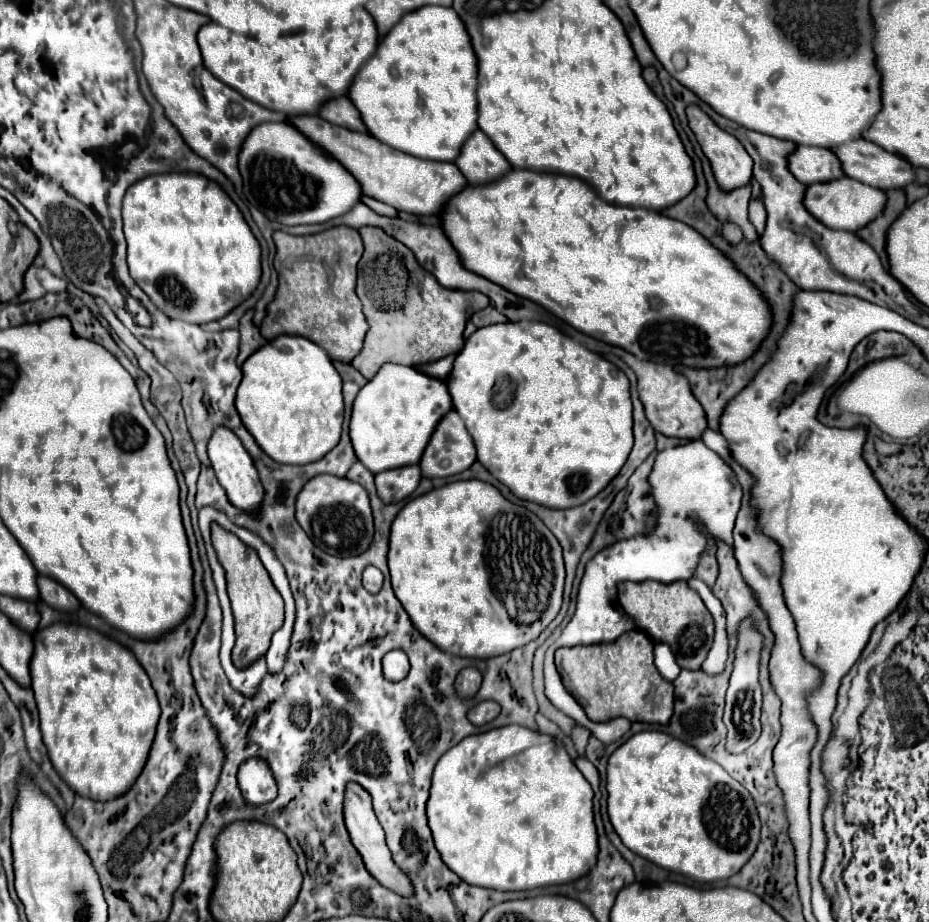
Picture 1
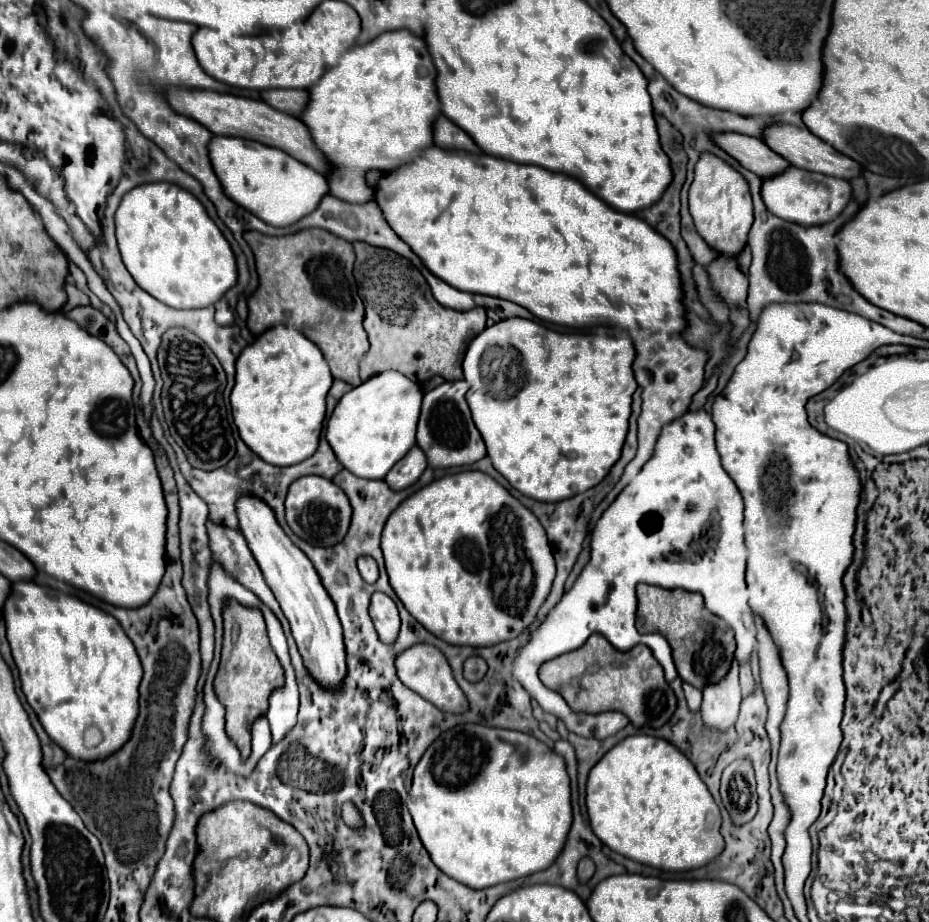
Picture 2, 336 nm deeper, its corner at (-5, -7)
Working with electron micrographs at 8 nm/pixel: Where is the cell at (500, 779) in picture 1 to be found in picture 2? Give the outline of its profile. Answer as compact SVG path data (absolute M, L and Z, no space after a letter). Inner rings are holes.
M460 725L436 739L414 769L408 807L432 861L452 879L486 889L548 869L564 851L572 827L566 761L532 735L484 725Z

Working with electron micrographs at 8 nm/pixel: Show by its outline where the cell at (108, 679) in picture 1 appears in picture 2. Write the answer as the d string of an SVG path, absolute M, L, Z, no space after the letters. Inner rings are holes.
M12 583L12 595L2 611L6 621L6 637L20 671L22 691L50 739L58 743L70 757L82 761L98 761L120 751L120 747L124 747L124 743L130 739L138 717L138 687L142 681L142 663L136 647L120 623L94 605L88 605L66 593L54 593L52 589L36 583ZM90 725L98 727L104 735L102 743L96 747L84 745L84 729Z

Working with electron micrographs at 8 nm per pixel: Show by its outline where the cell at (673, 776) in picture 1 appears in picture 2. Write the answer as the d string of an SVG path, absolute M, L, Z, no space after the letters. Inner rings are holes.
M632 735L614 745L590 771L586 785L586 807L592 831L612 851L638 863L664 871L690 871L712 863L724 851L720 833L722 815L706 783L700 779L692 761L672 743L650 735Z

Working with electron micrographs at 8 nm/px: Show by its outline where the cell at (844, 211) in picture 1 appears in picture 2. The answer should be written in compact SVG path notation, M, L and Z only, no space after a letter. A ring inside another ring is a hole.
M790 167L788 171L784 171L784 175L764 179L762 195L768 211L772 211L776 217L808 227L808 225L824 225L836 219L848 205L852 197L852 187L846 179L816 175L812 171Z

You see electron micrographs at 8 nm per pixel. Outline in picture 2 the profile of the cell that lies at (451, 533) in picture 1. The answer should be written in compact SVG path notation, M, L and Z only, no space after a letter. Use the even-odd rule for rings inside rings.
M462 471L456 475L446 475L422 487L404 503L400 503L400 507L388 517L386 527L382 531L382 551L390 585L408 609L408 613L438 639L460 647L492 647L496 643L518 637L526 627L536 621L536 613L550 595L552 581L556 577L556 561L546 531L536 519L536 515L532 515L532 511L528 511L490 475L480 471ZM496 569L514 571L512 577L508 577L496 575Z

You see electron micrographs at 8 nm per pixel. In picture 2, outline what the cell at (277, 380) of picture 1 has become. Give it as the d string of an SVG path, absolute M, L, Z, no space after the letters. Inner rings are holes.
M286 325L268 329L242 351L236 363L236 385L230 405L242 441L270 465L302 463L318 447L330 387L330 367L310 339Z

